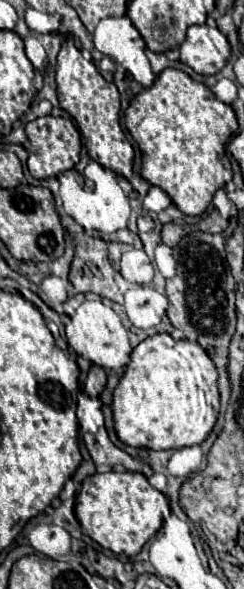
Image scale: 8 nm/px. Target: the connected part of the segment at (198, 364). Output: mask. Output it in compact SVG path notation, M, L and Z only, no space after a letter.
M158 333L144 339L130 355L130 363L114 389L112 413L116 435L122 443L146 449L182 449L202 443L216 425L220 395L216 383L216 367L208 353L188 339L172 339L168 333Z

